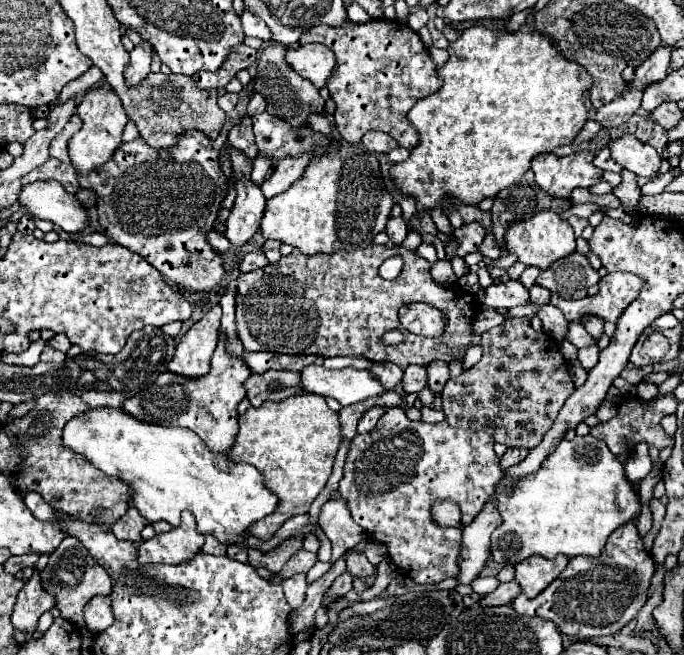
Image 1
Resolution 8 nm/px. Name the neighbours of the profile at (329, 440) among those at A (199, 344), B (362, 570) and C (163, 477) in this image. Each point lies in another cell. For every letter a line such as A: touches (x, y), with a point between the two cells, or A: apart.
A: apart
B: apart
C: touches (264, 485)

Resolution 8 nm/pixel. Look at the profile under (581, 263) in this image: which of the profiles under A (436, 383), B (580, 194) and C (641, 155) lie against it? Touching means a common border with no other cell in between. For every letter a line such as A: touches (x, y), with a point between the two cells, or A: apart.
A: apart
B: apart
C: apart

